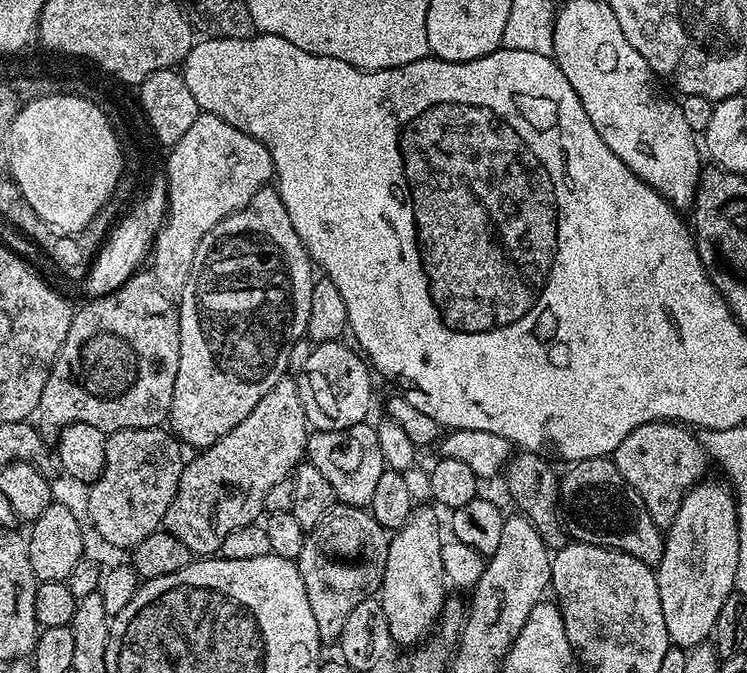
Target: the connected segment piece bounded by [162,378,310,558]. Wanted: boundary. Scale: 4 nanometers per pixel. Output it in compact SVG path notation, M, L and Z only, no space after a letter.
M295 379L279 380L230 434L185 463L178 490L164 515L163 531L190 546L197 557L219 553L226 534L261 519L266 494L278 482L289 479L296 465L305 459L309 435L310 425Z

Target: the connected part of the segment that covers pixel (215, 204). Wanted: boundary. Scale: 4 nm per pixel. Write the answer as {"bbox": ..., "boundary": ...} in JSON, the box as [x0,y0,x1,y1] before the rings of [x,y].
{"bbox":[150,112,274,294],"boundary":[[[209,112],[201,114],[194,122],[194,126],[190,126],[190,130],[186,130],[186,134],[182,134],[182,138],[178,138],[178,142],[171,145],[169,152],[172,153],[168,156],[168,166],[166,166],[168,212],[152,245],[150,271],[165,292],[179,294],[184,289],[184,283],[190,274],[190,266],[194,266],[194,254],[198,250],[198,242],[202,242],[202,238],[206,238],[206,234],[210,234],[210,230],[214,230],[218,222],[242,210],[242,206],[246,206],[246,202],[250,202],[250,198],[254,198],[254,194],[258,194],[258,190],[273,179],[274,173],[270,150],[266,150],[262,142],[250,138],[250,134],[230,126],[230,122]]]}

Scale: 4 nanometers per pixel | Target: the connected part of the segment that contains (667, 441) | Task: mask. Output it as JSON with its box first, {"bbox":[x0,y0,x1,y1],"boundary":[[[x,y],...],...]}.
{"bbox":[610,420,710,530],"boundary":[[[655,420],[638,426],[638,430],[630,430],[630,434],[618,442],[610,458],[618,466],[618,474],[638,490],[650,518],[654,518],[662,530],[672,525],[684,495],[705,479],[704,471],[710,465],[710,457],[704,451],[699,435],[679,422],[666,420]]]}

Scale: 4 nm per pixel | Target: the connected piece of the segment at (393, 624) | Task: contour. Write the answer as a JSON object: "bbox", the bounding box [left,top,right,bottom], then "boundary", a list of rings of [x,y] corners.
{"bbox":[378,506,446,646],"boundary":[[[432,506],[413,507],[410,518],[391,533],[386,554],[386,570],[380,583],[378,599],[397,645],[416,646],[429,639],[432,627],[441,619],[446,579],[440,548],[440,520]]]}

